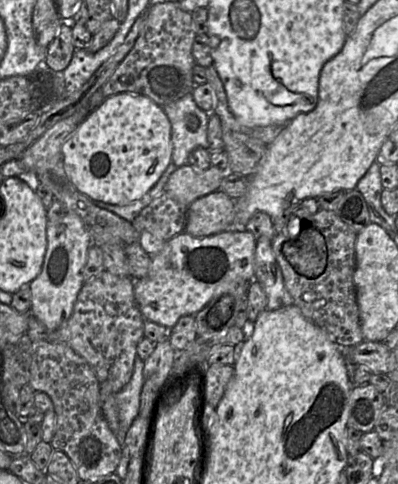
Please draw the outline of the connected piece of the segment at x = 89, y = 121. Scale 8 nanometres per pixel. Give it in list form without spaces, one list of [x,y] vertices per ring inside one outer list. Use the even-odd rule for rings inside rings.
[[[123,92],[112,95],[91,111],[62,145],[62,165],[70,181],[92,201],[127,205],[141,199],[172,162],[171,123],[164,108],[150,98]]]

